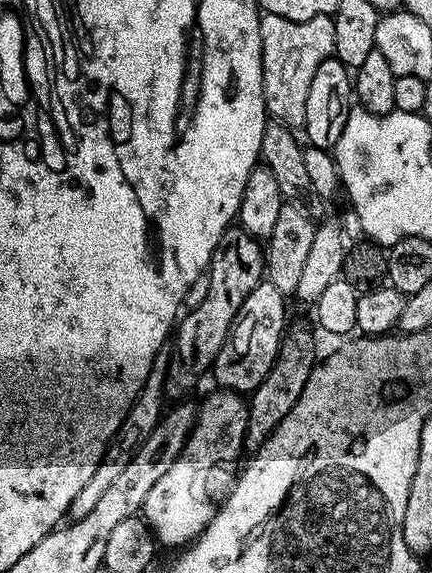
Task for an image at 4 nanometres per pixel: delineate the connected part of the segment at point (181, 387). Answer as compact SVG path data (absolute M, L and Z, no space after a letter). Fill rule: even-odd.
M228 227L221 235L211 256L211 264L205 274L207 294L195 309L187 309L182 314L173 333L173 344L167 359L167 378L163 392L168 398L183 399L187 392L212 372L217 355L235 322L237 311L249 291L257 287L265 277L265 249L260 238L251 237L244 229ZM175 341L175 346L174 345ZM172 348L172 349L171 349Z

